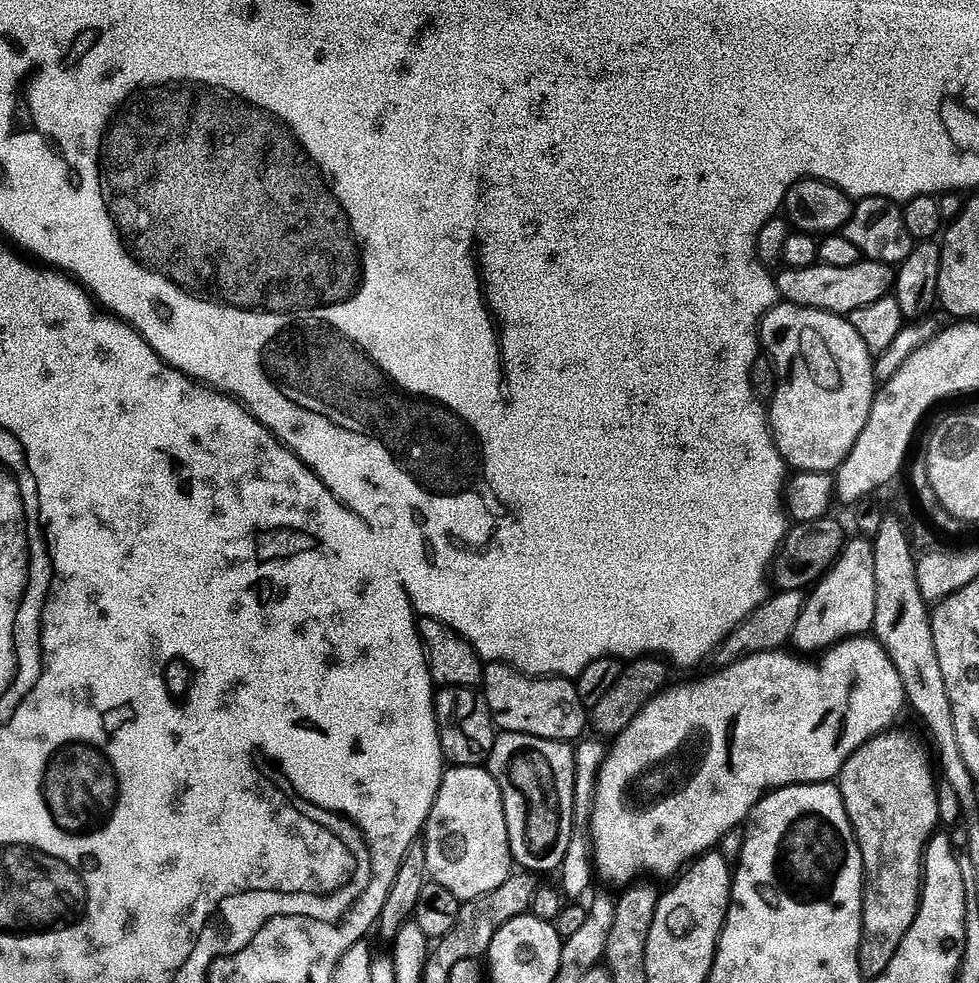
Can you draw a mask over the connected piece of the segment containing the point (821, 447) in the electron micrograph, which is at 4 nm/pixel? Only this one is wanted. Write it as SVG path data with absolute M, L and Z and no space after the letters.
M787 302L777 303L761 319L760 342L776 371L777 392L770 403L770 423L772 437L785 464L797 473L835 473L850 450L854 450L854 442L858 442L858 434L862 434L876 400L878 379L874 353L862 342L851 319Z

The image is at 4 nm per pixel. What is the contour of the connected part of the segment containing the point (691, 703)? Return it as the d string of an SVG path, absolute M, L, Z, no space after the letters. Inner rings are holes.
M871 635L854 636L851 640L843 640L842 643L827 649L815 659L805 658L800 654L793 654L788 650L773 652L756 652L752 655L744 655L740 660L734 661L728 667L716 670L713 676L705 680L696 680L693 684L676 684L659 692L644 709L626 726L624 733L615 737L616 744L607 749L604 765L600 767L600 776L596 780L596 797L592 803L590 825L590 843L592 846L592 863L597 877L600 876L608 884L622 884L628 886L639 881L649 872L652 876L675 877L684 871L693 860L711 852L723 836L728 836L736 827L743 825L751 817L756 803L763 800L765 795L777 788L789 788L792 784L823 784L837 779L842 770L843 761L851 758L860 747L870 742L893 727L892 724L906 711L906 699L902 678L891 661L890 654L880 644L878 639ZM832 754L840 756L843 761L832 762Z

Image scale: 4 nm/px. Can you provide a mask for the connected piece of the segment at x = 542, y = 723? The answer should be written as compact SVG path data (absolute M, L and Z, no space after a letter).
M492 662L484 670L482 695L488 703L493 724L501 733L517 732L543 740L576 742L585 735L590 724L589 713L582 698L578 698L576 685L568 678L528 676L509 664Z

